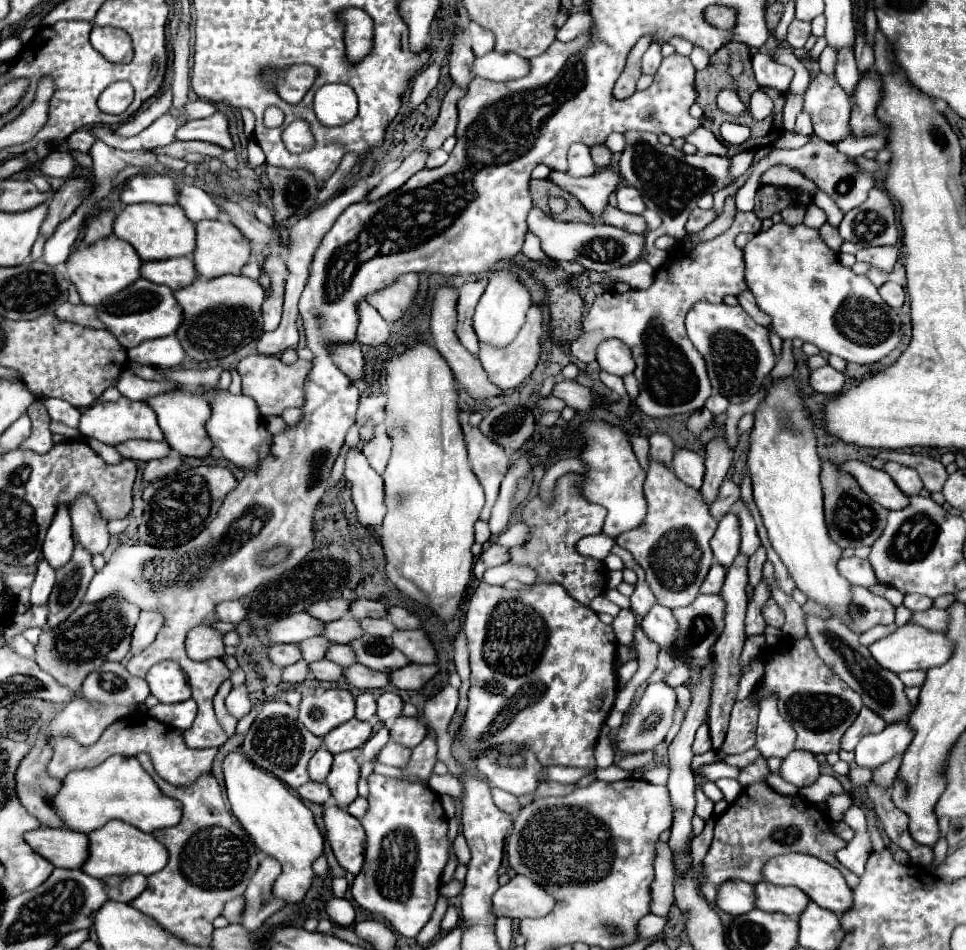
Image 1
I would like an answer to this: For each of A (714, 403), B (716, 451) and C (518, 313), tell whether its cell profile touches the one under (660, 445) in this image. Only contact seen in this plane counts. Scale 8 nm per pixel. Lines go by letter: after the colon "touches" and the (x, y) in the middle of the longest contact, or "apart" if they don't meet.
A: apart
B: apart
C: apart

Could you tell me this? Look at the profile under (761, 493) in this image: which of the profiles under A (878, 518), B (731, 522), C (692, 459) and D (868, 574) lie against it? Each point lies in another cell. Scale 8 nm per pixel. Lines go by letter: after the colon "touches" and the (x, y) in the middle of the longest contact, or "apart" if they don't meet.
A: touches (823, 509)
B: apart
C: apart
D: touches (841, 574)

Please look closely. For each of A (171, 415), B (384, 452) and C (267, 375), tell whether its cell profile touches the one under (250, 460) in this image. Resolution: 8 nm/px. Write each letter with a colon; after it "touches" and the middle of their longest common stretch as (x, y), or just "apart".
A: touches (207, 420)
B: apart
C: touches (254, 402)

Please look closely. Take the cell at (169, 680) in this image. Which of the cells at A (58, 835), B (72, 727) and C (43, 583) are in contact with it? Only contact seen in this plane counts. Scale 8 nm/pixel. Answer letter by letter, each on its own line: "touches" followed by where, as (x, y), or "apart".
A: apart
B: touches (148, 684)
C: apart

